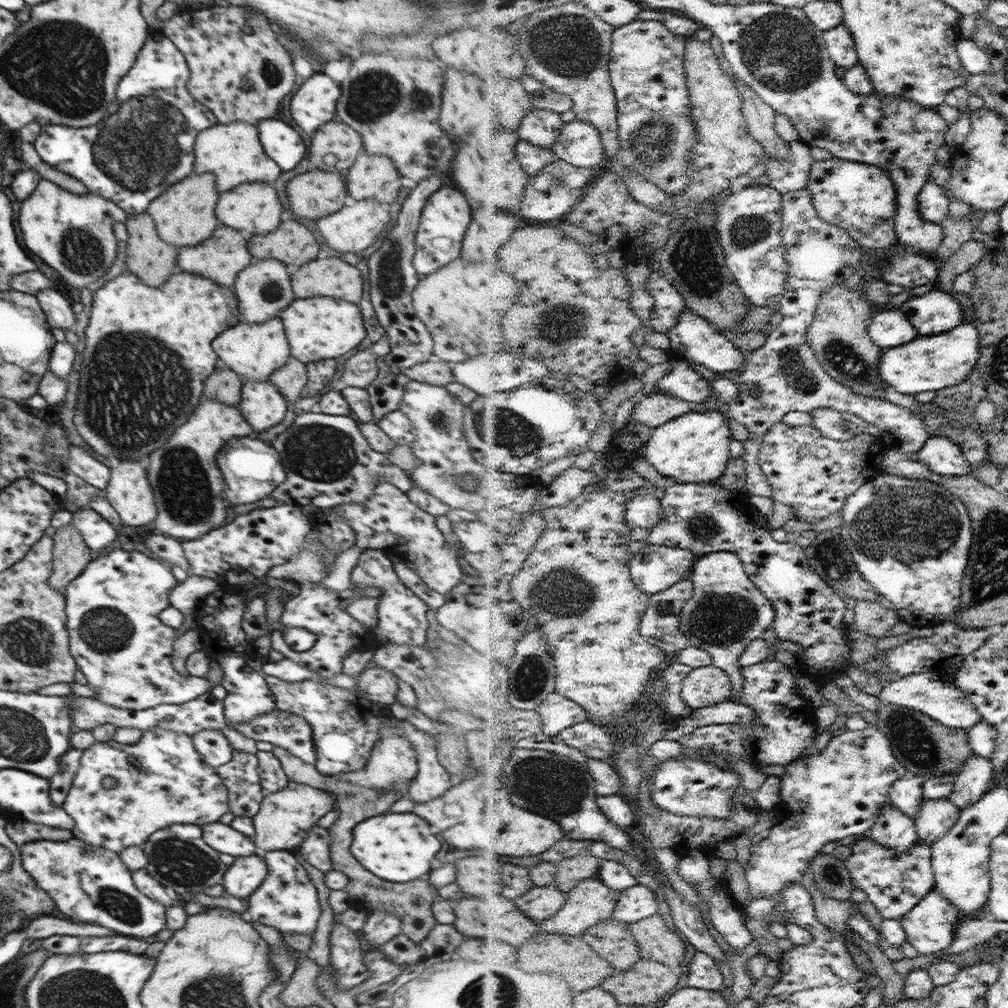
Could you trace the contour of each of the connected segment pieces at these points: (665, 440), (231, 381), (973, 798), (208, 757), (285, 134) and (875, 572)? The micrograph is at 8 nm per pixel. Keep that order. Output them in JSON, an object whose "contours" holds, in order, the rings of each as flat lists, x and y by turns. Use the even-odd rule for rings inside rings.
{"contours":[[[721,411,688,412,652,431,652,439,647,443,646,454,658,471,668,478,680,483,712,483,719,480,731,463,732,430,730,419]],[[219,363,214,368,214,372,204,380,202,397,228,406,237,406,241,401,243,383,242,378,234,370,226,364]],[[972,755,964,763,962,771,955,775,954,794,951,795,951,801,960,810,968,805,981,800,982,795,989,789,994,775,994,766,988,758,980,755]],[[220,730,198,731,192,735,192,741,194,741,194,747,202,755,202,759,214,768,222,766,232,758,232,745]],[[262,120,257,124,260,142,265,153,282,168,292,170,306,152,300,134,280,120]],[[884,474,868,481,848,500,843,510,842,532,850,544,855,561,863,576,888,598,903,617,903,622,914,628,935,627,951,619,962,605,963,576,970,564,974,529,971,516,959,497,950,489,926,479,910,479]]]}

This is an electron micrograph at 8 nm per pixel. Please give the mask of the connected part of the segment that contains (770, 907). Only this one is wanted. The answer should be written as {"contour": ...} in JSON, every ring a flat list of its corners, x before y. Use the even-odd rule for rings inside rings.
{"contour":[[870,726,865,730,849,730,841,735,837,735,830,740,825,749,817,751,808,757,791,762,786,766,786,769,785,774,781,777,781,795,777,806,777,822,768,831,768,836,760,841,756,847,753,847,750,861,745,866,746,877,750,884,749,890,752,895,752,899,746,905,746,913,751,918,767,919,769,921,769,930,777,939,790,939,790,934,787,924,782,924,779,920,774,918,778,914,778,910,776,910,777,902,774,900,774,898,776,898,776,894,783,895,784,890,786,890,788,886,792,886,794,882,802,882,802,880,804,880,804,876,806,876,806,872,809,872,812,869,813,862,816,860,816,857,822,853,822,848,824,848,828,842,841,842,840,840,842,840,842,838,852,836,852,834,869,834,872,827,876,826,876,824,880,822,880,813,882,813,888,805,894,805,894,802,892,802,891,790,892,787,895,786,896,781,900,778,906,777,907,774,910,774,910,770,907,765,904,764,898,756,896,756,891,737,889,737,886,732,882,732,882,730,880,730,877,726]]}

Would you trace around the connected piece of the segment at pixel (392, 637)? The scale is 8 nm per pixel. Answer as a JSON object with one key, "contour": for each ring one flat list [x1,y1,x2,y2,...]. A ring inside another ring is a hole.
{"contour":[[366,549,359,552,355,562,357,566,349,574,348,580,356,585,359,590,367,586,381,588,380,596,378,596,378,622,376,626,376,639,380,641,380,646,388,643,426,645,428,642,426,638,426,630,428,630,426,611,428,606,400,582,390,556,387,556,383,550]]}

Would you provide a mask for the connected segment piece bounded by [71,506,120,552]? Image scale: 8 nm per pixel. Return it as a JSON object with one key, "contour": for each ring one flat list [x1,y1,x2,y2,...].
{"contour":[[88,506,73,513,71,524,82,534,84,544,91,550,98,552,105,550,110,542,120,538,112,524]]}

